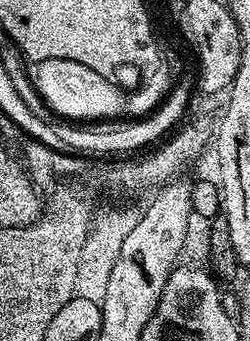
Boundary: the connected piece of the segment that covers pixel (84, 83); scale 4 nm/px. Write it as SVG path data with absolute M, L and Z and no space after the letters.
M22 52L21 60L31 83L39 89L44 105L50 111L52 108L60 112L60 117L75 122L95 120L98 116L108 116L111 122L133 118L133 98L141 96L137 84L119 84L119 80L111 80L111 76L99 72L99 68L94 68L92 64L75 60L75 56L31 56L31 52Z

